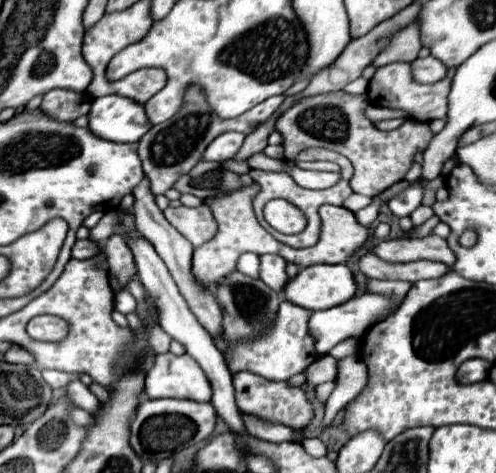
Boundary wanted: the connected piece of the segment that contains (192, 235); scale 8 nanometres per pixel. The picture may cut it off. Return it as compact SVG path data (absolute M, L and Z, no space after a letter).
M205 205L199 207L167 207L163 211L165 219L171 221L171 225L185 237L191 241L193 247L199 247L203 243L207 243L211 237L215 237L217 233L217 225L215 225L215 217L211 215L211 211Z

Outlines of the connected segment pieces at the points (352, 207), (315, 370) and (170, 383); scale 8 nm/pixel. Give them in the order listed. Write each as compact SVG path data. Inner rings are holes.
M353 193L343 205L349 209L349 211L359 211L359 209L363 209L363 207L367 207L371 203L371 199L369 197L363 197L363 195L357 195L357 193Z
M323 355L315 363L311 363L305 373L307 381L311 381L313 385L319 385L323 381L333 381L337 377L337 359L331 355Z
M157 355L153 369L145 377L149 399L175 397L193 401L211 401L211 383L191 355Z

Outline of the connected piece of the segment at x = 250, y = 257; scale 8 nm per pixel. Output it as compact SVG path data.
M245 253L243 257L239 257L239 271L245 271L245 275L259 279L259 257L253 253Z

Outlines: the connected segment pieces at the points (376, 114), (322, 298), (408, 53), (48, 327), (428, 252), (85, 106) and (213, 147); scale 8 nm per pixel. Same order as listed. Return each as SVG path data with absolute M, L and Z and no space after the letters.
M369 105L365 113L367 113L367 117L369 117L369 119L371 119L373 123L377 123L377 121L382 121L386 119L408 118L407 114L402 110L386 107L375 107L375 105Z
M315 265L299 271L285 287L285 299L313 311L323 311L349 301L357 291L347 265Z
M413 21L411 25L407 25L407 29L401 29L399 33L395 33L389 47L383 53L379 53L379 57L373 61L373 67L383 67L389 63L397 63L397 61L409 61L411 63L417 59L419 51L421 51L419 27Z
M37 315L27 323L27 332L33 339L57 343L67 337L69 323L55 315Z
M427 235L427 237L405 237L405 239L391 239L391 241L381 241L373 253L385 261L393 263L407 263L407 261L439 261L445 263L447 267L453 267L455 255L449 249L447 241L437 237L437 235Z
M51 89L41 103L41 111L47 111L51 117L61 121L75 121L77 117L89 113L91 103L93 97L89 93L75 93L71 89Z
M223 133L205 149L203 159L205 161L217 161L217 163L227 161L239 151L239 147L243 145L243 139L245 139L243 133Z

